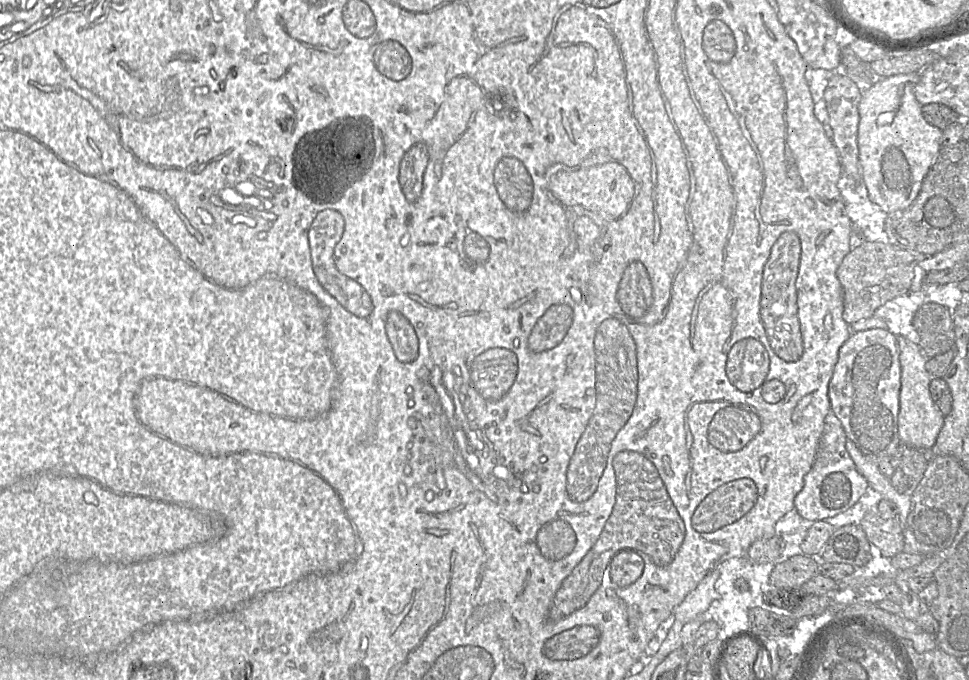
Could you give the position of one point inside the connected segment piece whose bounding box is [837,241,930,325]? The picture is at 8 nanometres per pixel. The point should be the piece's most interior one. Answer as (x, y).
(873, 273)

